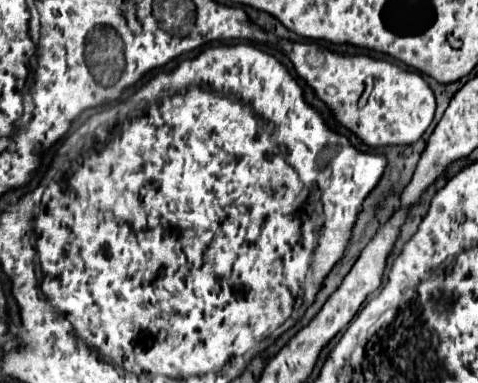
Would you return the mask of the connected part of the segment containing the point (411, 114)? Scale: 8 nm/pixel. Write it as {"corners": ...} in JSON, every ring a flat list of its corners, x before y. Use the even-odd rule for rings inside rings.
{"corners":[[300,42,293,44,293,48,300,50,294,50,296,58,292,58,292,64,296,66,296,70,306,70,298,76,328,106,334,120,340,126,348,128,366,146,408,146,418,142,432,124,436,110,434,92,418,72,406,72,390,62,374,60,370,56,334,54,316,44],[368,80,372,82,370,90,366,90]]}

